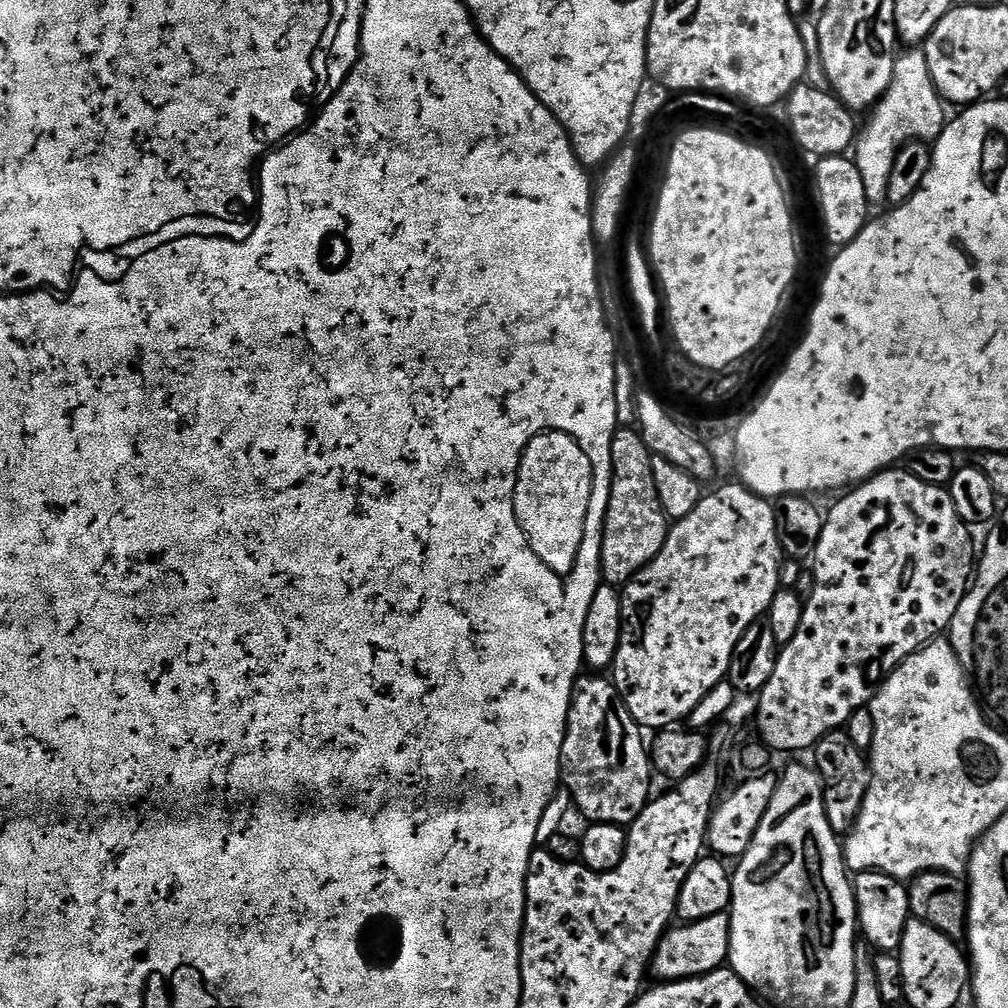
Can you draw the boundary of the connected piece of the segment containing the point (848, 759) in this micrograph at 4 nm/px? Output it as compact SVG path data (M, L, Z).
M837 730L822 737L815 746L814 755L814 767L824 783L826 822L830 822L830 830L834 830L837 836L847 837L860 816L862 802L866 802L866 790L870 790L872 769L869 757L865 749L850 742L847 731L844 730Z

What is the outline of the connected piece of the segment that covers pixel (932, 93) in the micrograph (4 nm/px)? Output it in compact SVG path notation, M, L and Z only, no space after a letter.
M912 46L901 51L894 62L890 86L886 86L880 101L867 113L868 125L859 129L854 145L858 174L862 174L862 186L866 186L868 197L876 202L887 197L890 170L894 170L894 158L902 146L912 140L935 141L946 123L944 108L945 101L930 78L930 66L926 66L923 47Z

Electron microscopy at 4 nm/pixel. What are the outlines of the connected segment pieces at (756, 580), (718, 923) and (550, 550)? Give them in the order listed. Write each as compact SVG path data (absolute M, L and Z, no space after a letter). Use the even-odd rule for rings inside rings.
M739 482L701 495L698 506L669 527L662 550L620 592L622 634L610 676L641 729L663 730L687 721L694 706L726 679L738 638L767 613L774 594L781 591L781 563L773 501Z
M719 912L710 918L702 918L691 922L669 927L664 937L658 942L656 953L652 955L651 975L660 982L688 980L691 976L705 976L716 968L725 967L728 959L728 943L730 942L731 915Z
M540 432L526 446L520 456L518 478L514 486L514 514L518 518L518 526L522 526L522 534L526 534L530 550L538 554L538 558L554 574L569 576L574 570L574 562L578 558L578 550L582 546L582 534L586 530L586 510L590 506L592 493L592 467L590 458L586 458L586 450L578 446L578 442L564 432Z

